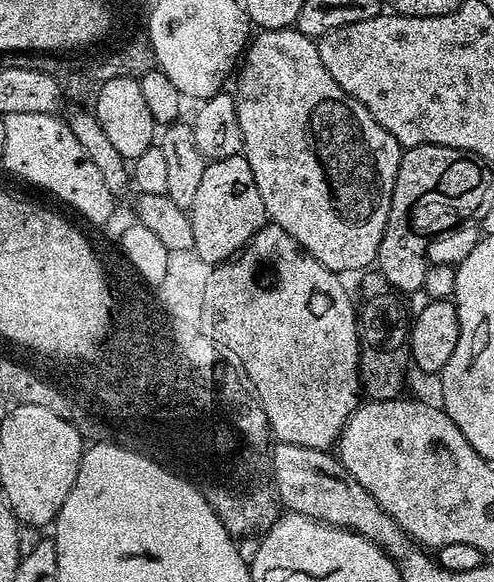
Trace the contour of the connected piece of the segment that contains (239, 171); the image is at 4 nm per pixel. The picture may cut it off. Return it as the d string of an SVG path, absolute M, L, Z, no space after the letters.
M243 153L229 158L218 158L205 165L190 215L193 224L192 249L196 250L198 258L209 264L219 264L235 258L247 246L249 240L264 229L266 215L262 195L258 193L258 184L254 184L254 172L250 172L250 164L244 159Z

